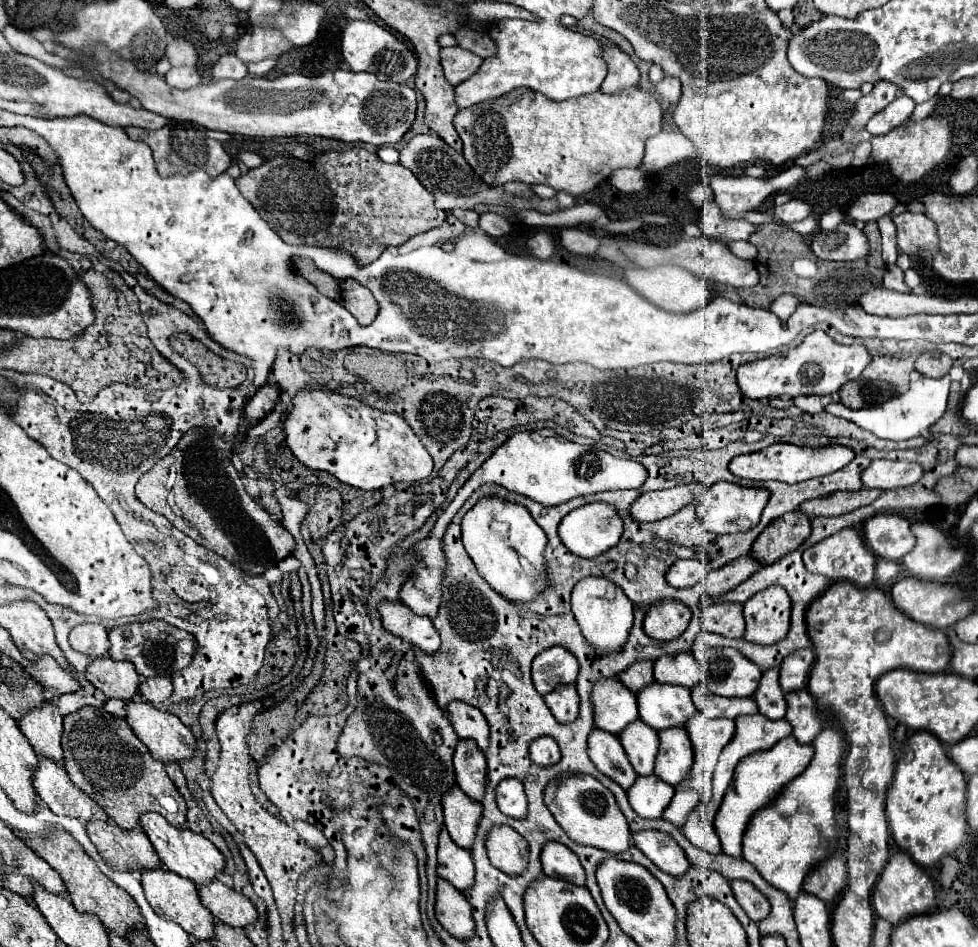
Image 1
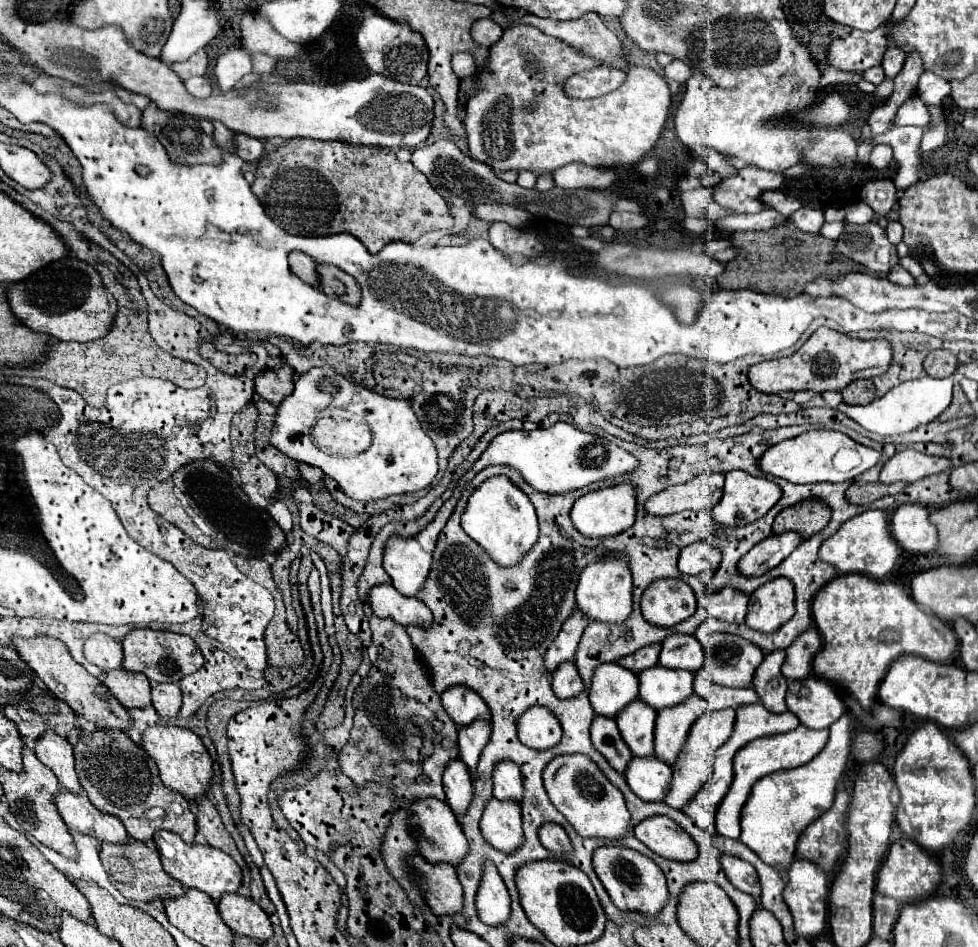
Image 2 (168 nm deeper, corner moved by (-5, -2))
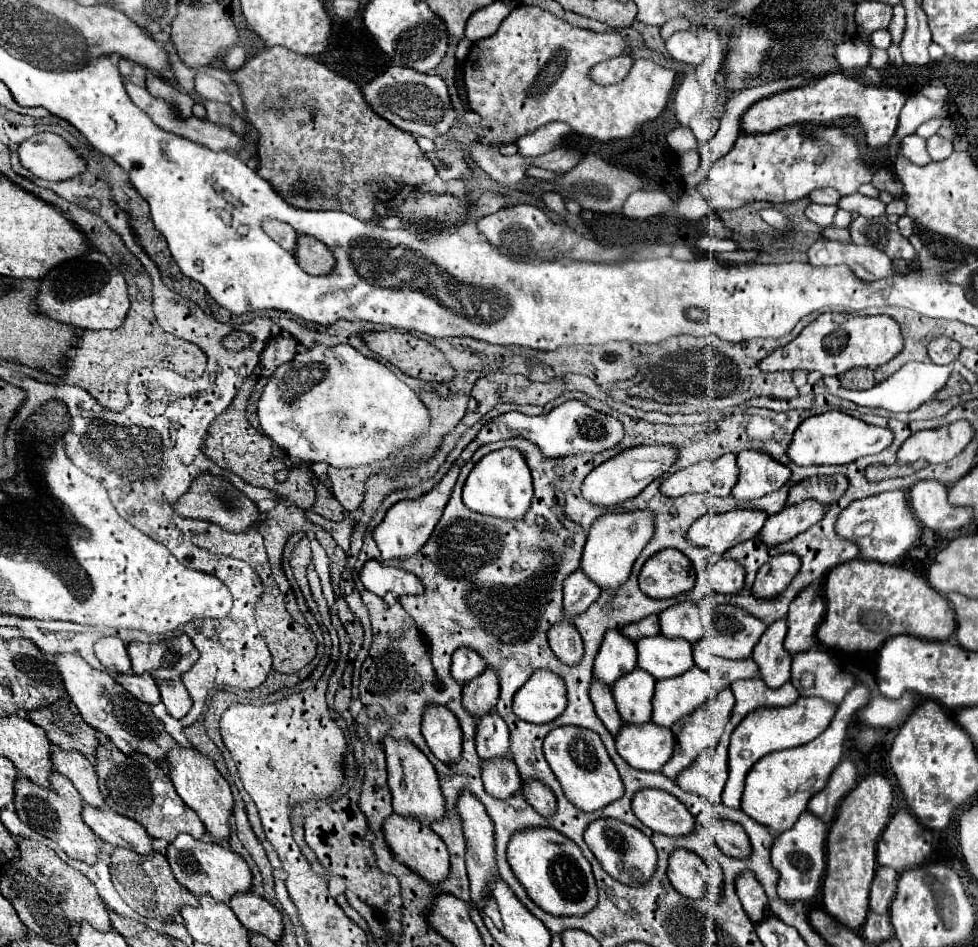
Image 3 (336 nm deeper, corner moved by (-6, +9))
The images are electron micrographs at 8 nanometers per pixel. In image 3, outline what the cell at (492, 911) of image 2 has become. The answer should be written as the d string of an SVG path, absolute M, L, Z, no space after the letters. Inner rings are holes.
M467 789L459 793L459 803L455 805L457 813L463 823L463 833L467 839L467 871L469 871L469 881L471 881L471 899L473 903L481 903L485 895L489 893L487 883L491 881L493 875L497 875L497 865L495 865L495 847L493 847L493 823L479 799L471 795Z

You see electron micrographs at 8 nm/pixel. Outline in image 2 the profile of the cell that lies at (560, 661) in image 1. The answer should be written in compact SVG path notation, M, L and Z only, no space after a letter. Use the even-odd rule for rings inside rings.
M576 610L562 626L560 634L556 636L556 640L552 642L552 646L546 650L546 658L544 658L544 666L548 670L548 674L554 674L554 670L564 664L564 662L574 662L576 656L576 648L578 642L582 638L582 632L586 628L588 620L584 618L584 614L580 610Z

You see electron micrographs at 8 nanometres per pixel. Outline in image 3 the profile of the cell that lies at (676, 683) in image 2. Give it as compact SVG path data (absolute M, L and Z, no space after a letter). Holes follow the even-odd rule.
M653 635L639 639L635 645L639 653L637 665L651 673L655 679L677 677L695 665L691 643L685 639L667 639L665 635Z

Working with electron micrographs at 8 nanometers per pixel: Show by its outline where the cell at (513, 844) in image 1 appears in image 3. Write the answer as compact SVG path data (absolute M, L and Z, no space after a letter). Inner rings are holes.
M495 759L495 763L481 761L481 777L485 791L499 799L513 797L515 791L521 789L521 775L513 759Z

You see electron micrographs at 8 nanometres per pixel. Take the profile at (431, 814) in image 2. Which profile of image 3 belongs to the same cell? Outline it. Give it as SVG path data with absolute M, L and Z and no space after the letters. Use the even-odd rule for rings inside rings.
M385 737L385 755L389 769L389 789L393 795L393 809L403 817L415 817L421 823L433 823L445 815L445 799L439 789L439 779L429 759L409 739Z

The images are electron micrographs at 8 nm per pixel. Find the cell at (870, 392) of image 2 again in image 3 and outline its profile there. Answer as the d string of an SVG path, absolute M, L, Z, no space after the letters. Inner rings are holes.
M857 367L857 369L849 369L843 375L839 375L841 387L845 389L869 389L875 385L875 377L871 369L865 367Z

